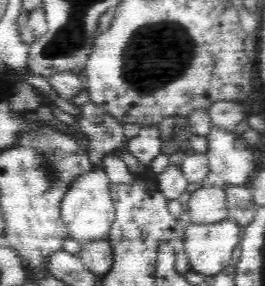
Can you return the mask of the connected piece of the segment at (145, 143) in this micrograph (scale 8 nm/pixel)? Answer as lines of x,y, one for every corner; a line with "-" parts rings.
158,125
141,126
138,136
128,140
126,149
134,158
149,168
150,162
162,154
162,140
160,140

